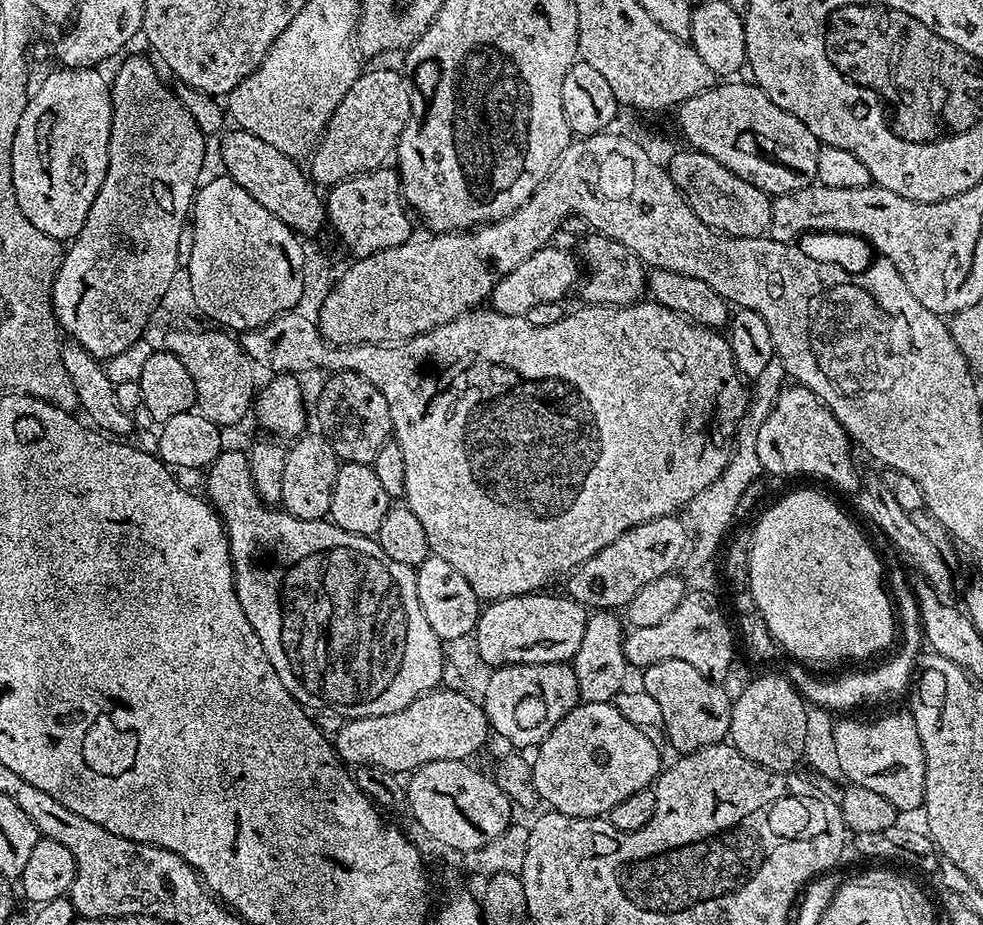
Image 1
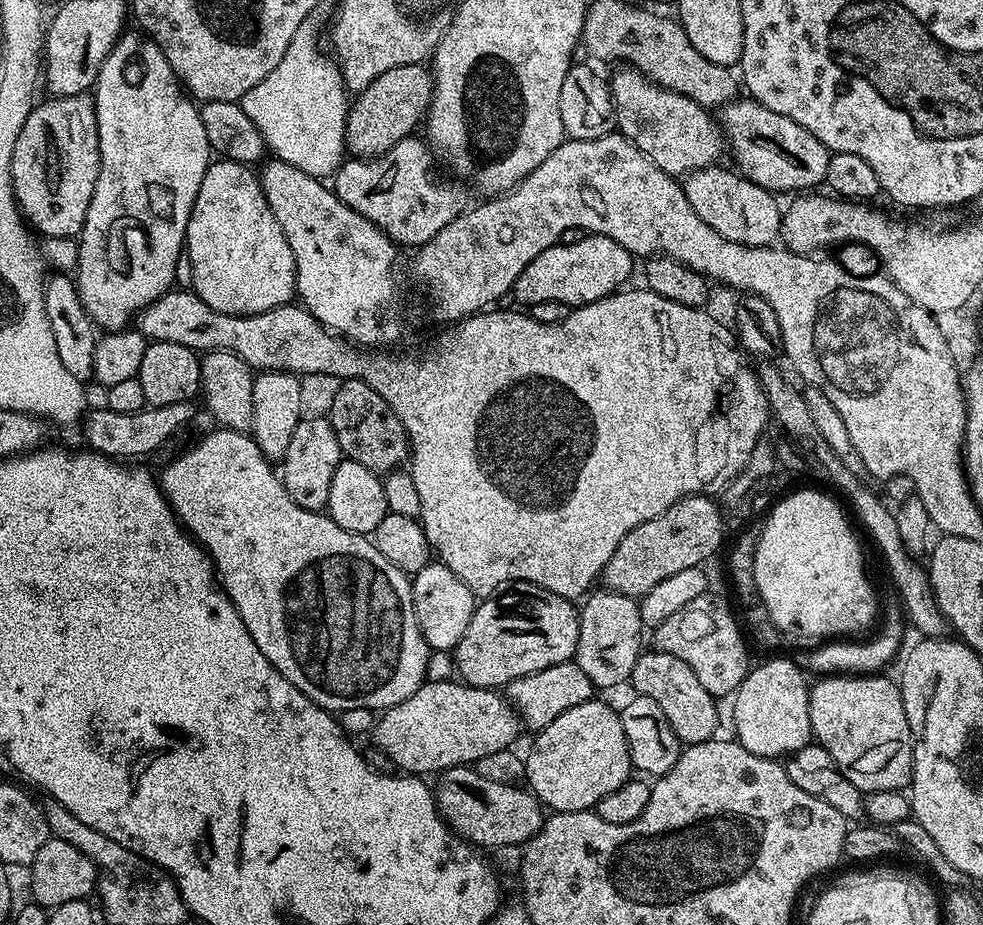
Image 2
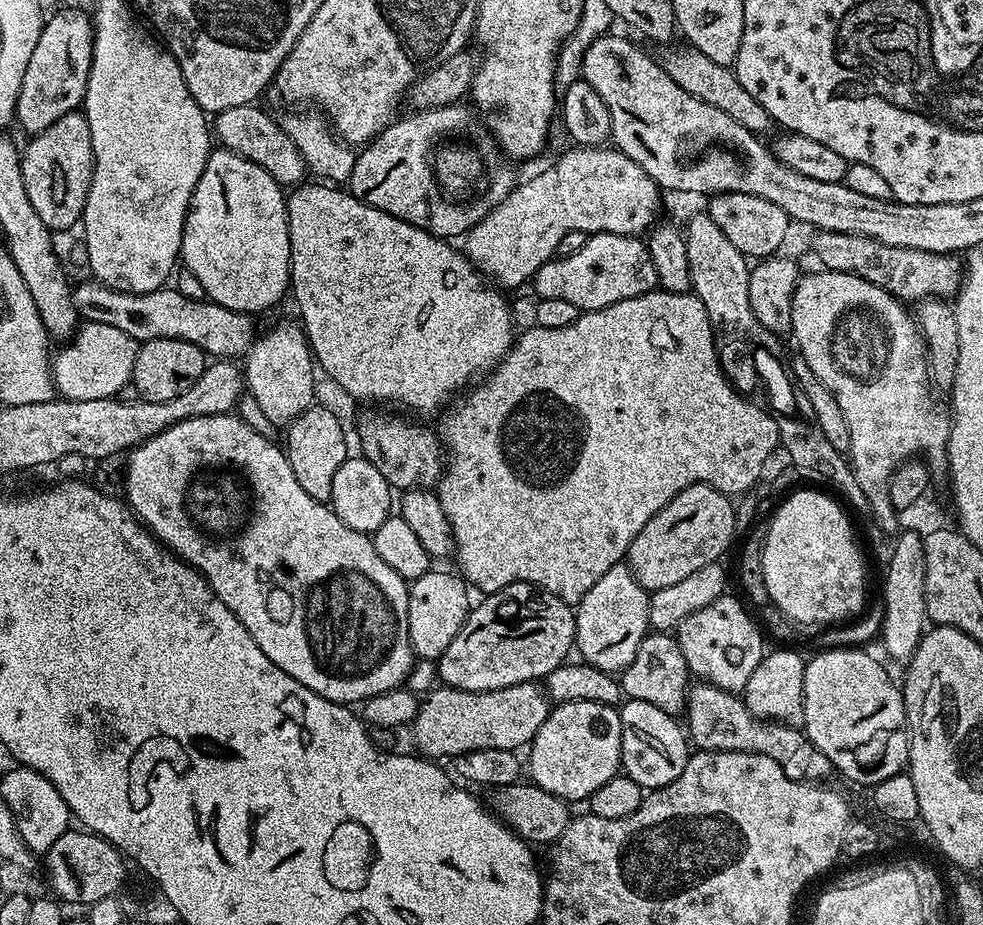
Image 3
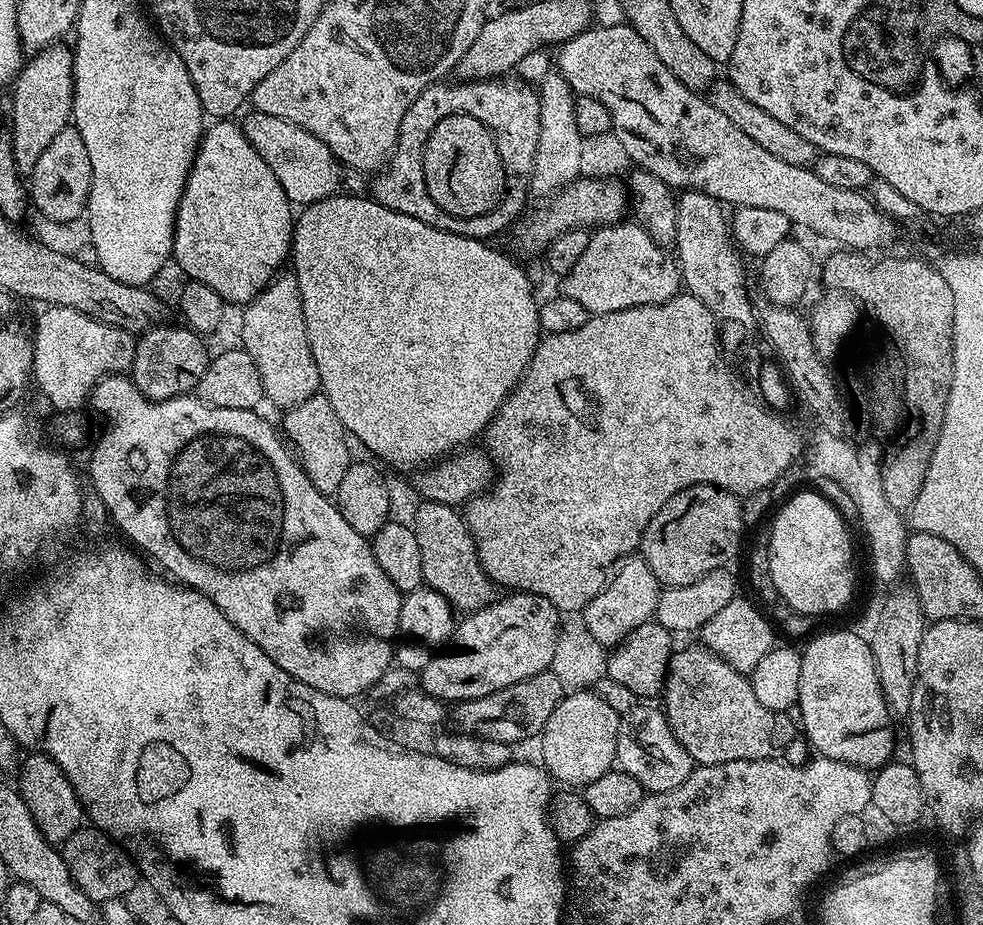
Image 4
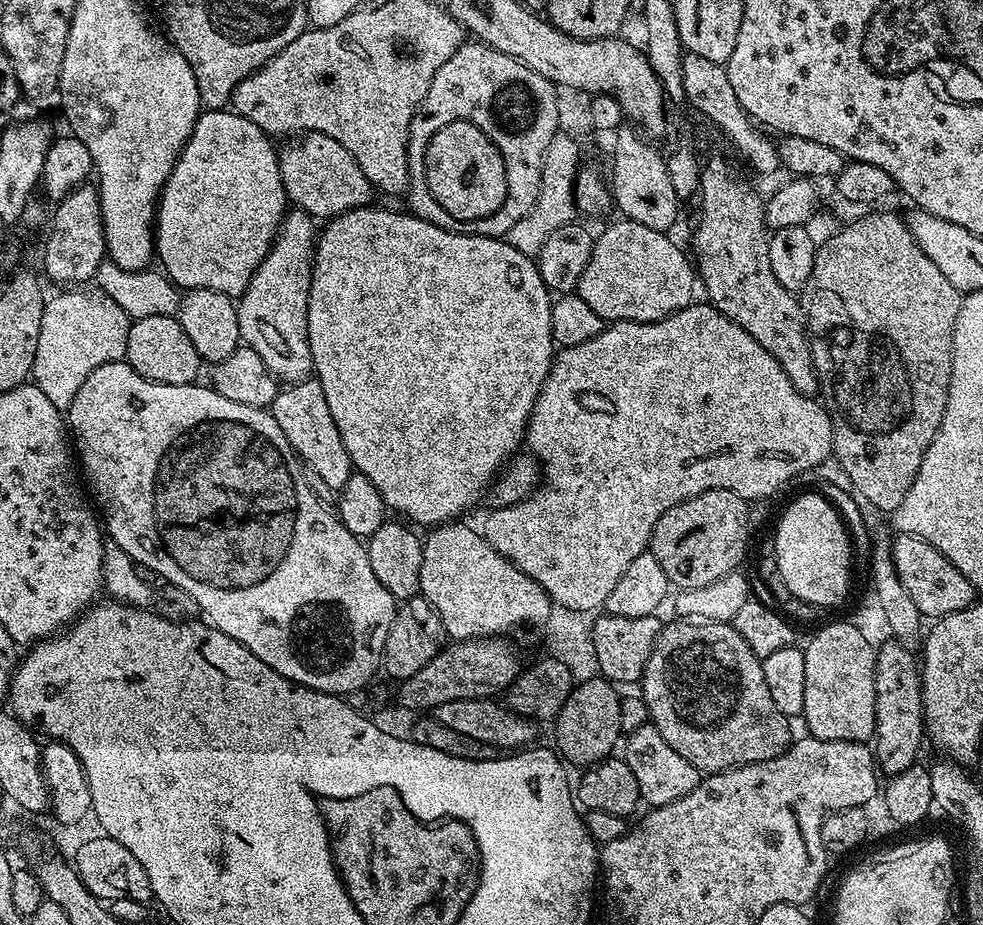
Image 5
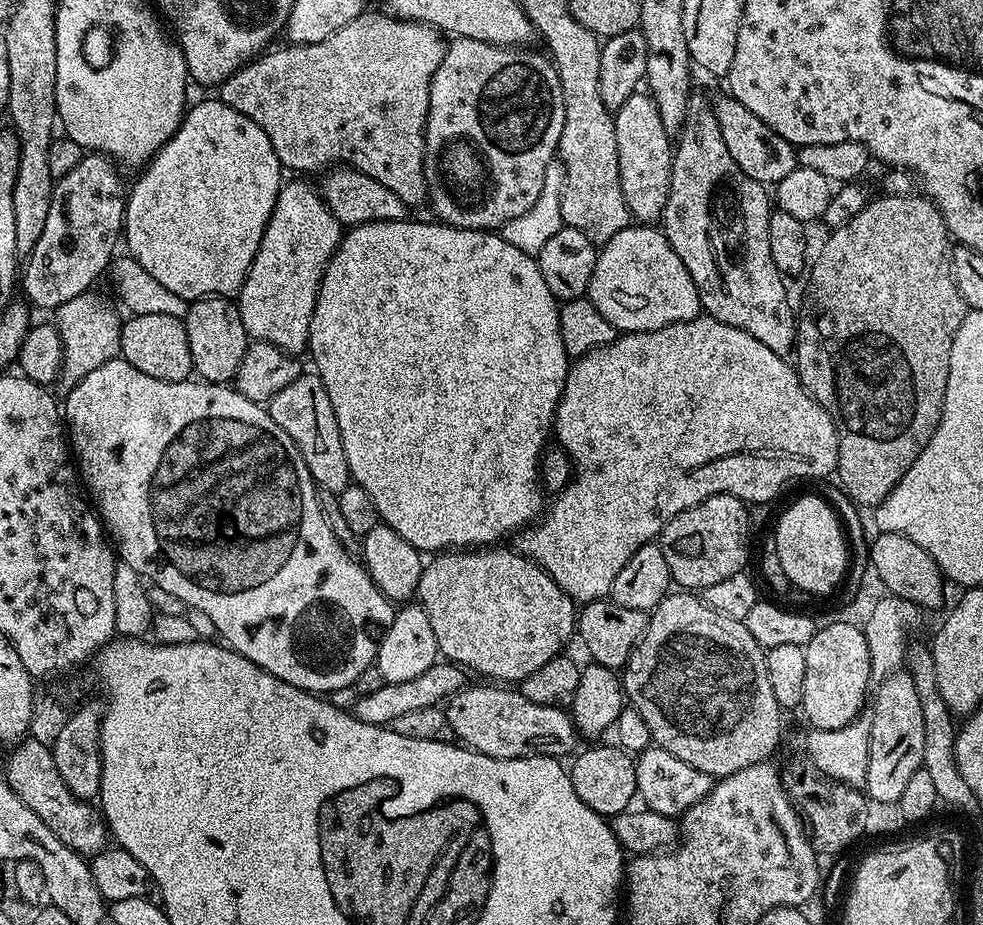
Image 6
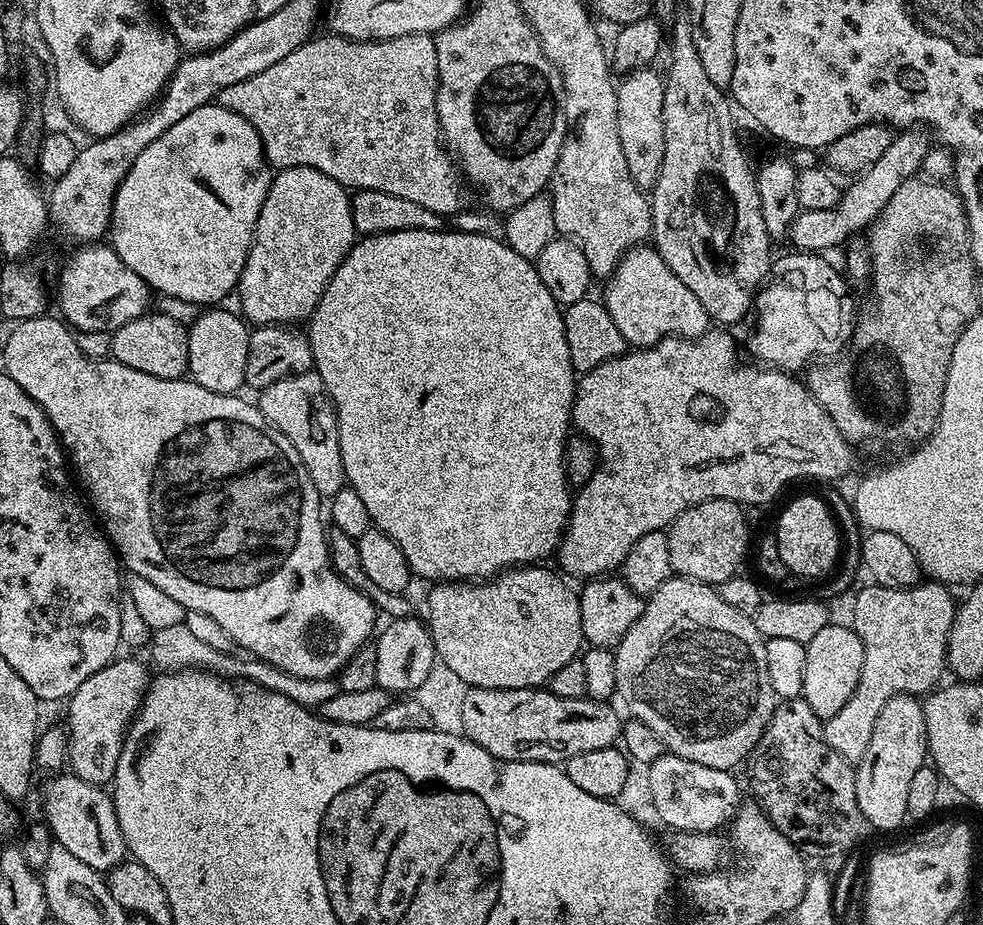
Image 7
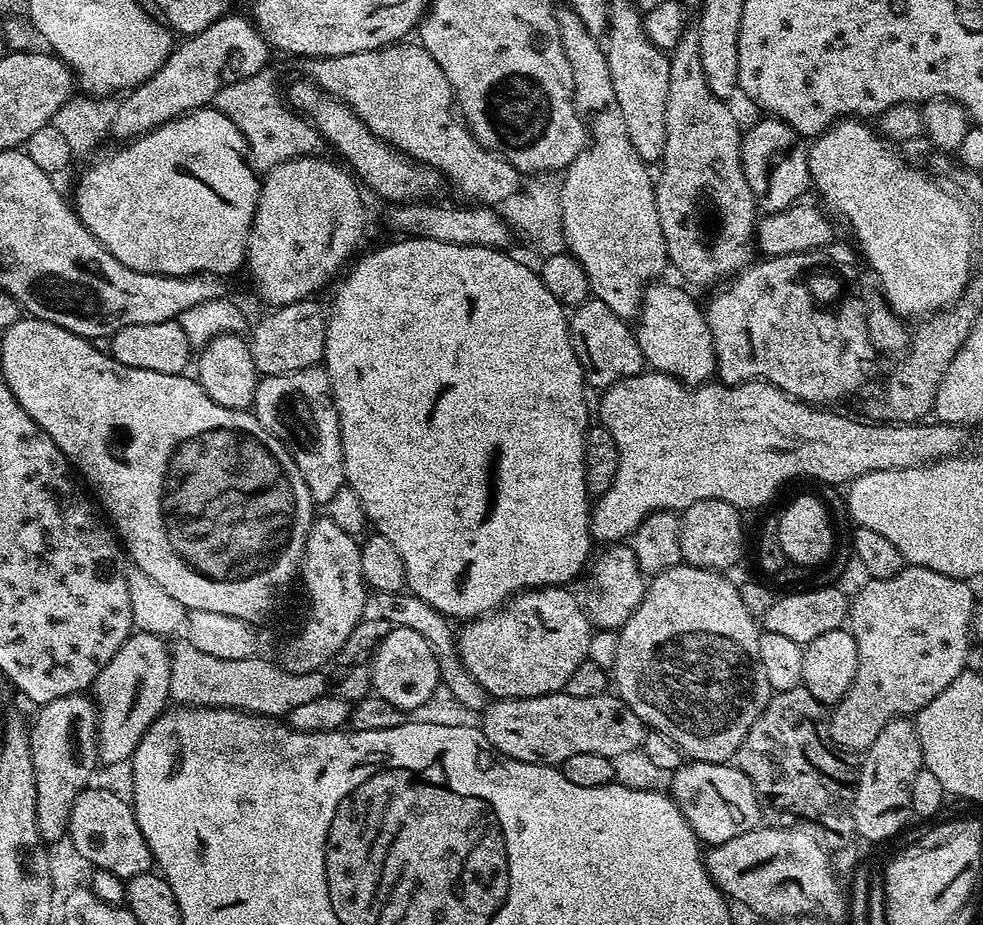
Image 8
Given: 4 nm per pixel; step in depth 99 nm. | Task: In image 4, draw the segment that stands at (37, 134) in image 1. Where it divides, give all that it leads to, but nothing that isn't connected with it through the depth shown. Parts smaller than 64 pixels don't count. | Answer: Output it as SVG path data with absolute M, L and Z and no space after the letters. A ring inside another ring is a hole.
M75 126L63 128L54 142L46 146L42 158L38 158L38 166L34 166L30 174L31 207L37 208L46 219L56 224L68 224L85 215L91 185L92 171L90 154L86 154L86 142L82 142L82 134L78 134Z

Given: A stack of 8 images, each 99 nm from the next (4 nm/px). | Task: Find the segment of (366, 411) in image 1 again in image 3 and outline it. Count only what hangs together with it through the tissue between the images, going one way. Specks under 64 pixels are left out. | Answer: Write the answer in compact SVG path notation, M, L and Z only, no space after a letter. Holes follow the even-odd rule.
M372 410L368 417L360 424L360 448L365 460L374 466L378 466L378 471L382 473L382 478L393 490L428 490L439 481L445 467L446 460L442 455L442 445L435 431L423 428L420 424L411 424L408 420L403 420L400 416L391 416L388 410Z

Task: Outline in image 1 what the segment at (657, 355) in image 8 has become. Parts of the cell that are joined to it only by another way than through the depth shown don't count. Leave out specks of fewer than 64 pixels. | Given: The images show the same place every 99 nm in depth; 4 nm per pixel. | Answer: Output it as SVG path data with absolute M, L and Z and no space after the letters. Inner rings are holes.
M549 246L530 254L526 262L521 262L519 266L514 266L498 286L494 286L490 297L490 307L493 312L506 314L507 316L527 317L534 306L542 306L545 302L561 302L564 295L572 287L579 285L582 280L582 272L578 267L578 260L568 252L563 252L557 246ZM576 264L577 268L576 269ZM580 271L580 272L579 272Z

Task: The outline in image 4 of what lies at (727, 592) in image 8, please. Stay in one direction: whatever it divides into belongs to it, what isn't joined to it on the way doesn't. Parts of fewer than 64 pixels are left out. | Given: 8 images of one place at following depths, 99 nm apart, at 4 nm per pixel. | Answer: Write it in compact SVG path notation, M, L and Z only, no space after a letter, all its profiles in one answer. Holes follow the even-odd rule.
M695 643L696 644L690 645L689 648L678 649L679 647L677 647L675 651L669 655L668 676L664 679L664 690L662 693L662 701L664 700L664 704L662 703L662 710L668 720L668 724L675 734L675 737L682 743L683 748L690 754L693 763L696 763L697 765L721 765L722 762L758 760L783 760L785 763L792 765L805 763L810 756L810 746L803 735L792 735L795 730L796 732L798 730L797 723L794 720L792 722L787 713L772 711L769 707L764 706L762 702L758 700L757 696L755 696L751 679L749 679L745 673L734 671L725 660L721 660L720 657L715 656L710 649L704 647L703 643Z

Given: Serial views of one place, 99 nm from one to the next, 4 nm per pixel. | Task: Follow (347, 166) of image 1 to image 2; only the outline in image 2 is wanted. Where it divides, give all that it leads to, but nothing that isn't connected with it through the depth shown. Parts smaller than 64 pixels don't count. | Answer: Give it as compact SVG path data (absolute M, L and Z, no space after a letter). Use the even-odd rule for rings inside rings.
M424 64L386 70L351 101L345 126L347 151L356 158L386 154L390 146L398 146L402 138L413 135L419 124L421 127L431 104L432 74Z

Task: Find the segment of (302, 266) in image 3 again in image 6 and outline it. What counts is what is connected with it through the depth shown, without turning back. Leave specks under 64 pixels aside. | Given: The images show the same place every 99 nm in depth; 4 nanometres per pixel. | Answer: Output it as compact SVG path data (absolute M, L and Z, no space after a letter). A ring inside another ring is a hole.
M405 218L394 222L371 220L349 227L341 235L340 245L324 271L314 314L310 318L307 347L316 363L315 375L320 377L322 386L326 386L330 406L334 406L334 418L338 418L338 434L342 434L342 450L346 454L349 477L370 494L370 502L374 502L377 517L383 524L402 534L402 538L406 538L406 542L421 554L492 546L503 541L500 540L503 536L519 533L541 515L545 493L538 487L538 477L542 453L546 448L544 439L547 436L549 439L553 431L556 407L570 367L570 357L562 346L558 301L550 294L550 286L546 286L542 279L542 270L535 259L506 242L496 232L431 223Z

